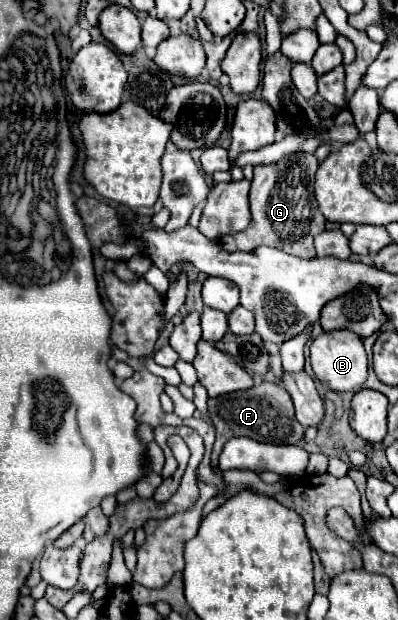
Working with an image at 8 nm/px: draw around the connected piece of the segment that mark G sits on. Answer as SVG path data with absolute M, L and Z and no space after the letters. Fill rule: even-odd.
M296 153L280 159L270 165L256 165L254 179L250 189L250 211L252 223L248 229L236 235L224 235L220 241L226 251L254 251L260 245L282 249L296 257L316 257L314 237L324 231L326 219L318 209L318 201L314 197L314 181L316 181L318 159L314 155Z

